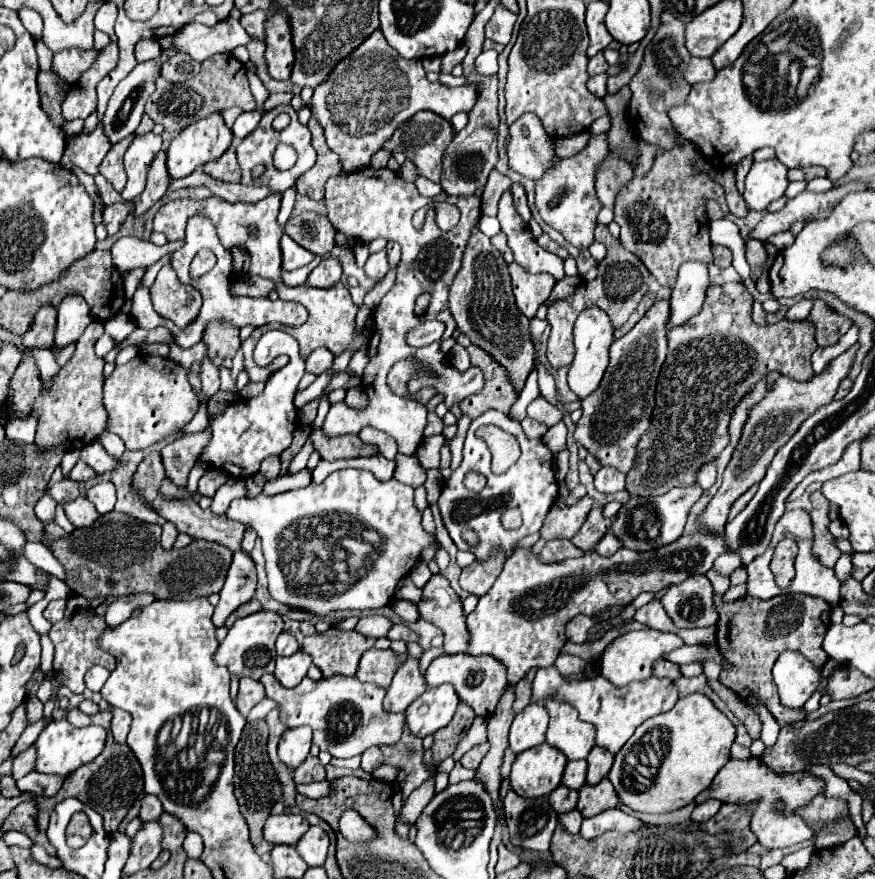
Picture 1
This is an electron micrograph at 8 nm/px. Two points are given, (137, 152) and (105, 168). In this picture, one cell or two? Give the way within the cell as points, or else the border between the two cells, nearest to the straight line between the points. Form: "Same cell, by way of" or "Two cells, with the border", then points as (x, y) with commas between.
Two cells, with the border (121, 193), (127, 183), (123, 158), (127, 148), (130, 146), (131, 140), (134, 140), (134, 136)

